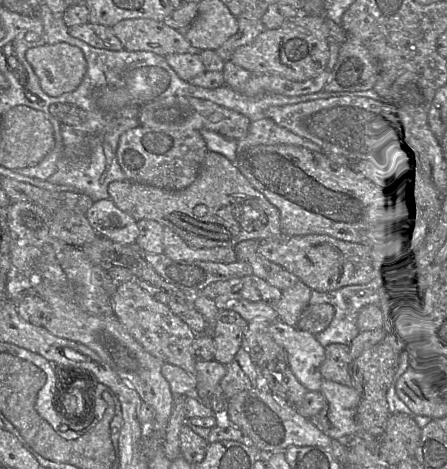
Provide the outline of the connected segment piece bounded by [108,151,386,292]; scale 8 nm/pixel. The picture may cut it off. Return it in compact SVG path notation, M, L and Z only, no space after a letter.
M207 152L198 177L183 190L165 190L127 179L111 182L108 186L108 193L114 204L136 221L142 219L155 220L164 227L172 229L189 246L194 248L234 248L236 244L244 240L259 240L258 255L294 274L313 291L335 291L349 285L375 283L386 277L386 270L379 264L375 250L371 245L345 242L325 234L285 236L280 227L279 210L251 185L235 162L216 152Z

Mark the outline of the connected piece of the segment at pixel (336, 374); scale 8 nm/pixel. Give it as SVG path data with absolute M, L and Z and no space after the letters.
M330 344L325 347L325 359L320 373L323 379L352 386L351 349L345 344Z

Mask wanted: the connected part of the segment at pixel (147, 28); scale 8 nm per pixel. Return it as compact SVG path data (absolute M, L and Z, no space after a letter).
M148 18L126 19L111 28L127 51L148 51L166 57L192 49L184 31L175 30L164 21Z

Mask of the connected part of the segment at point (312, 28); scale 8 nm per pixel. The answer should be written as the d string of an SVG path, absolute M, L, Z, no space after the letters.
M302 13L285 20L277 29L264 30L251 43L236 49L230 60L248 71L276 74L303 82L326 71L329 57L329 32L325 17Z

